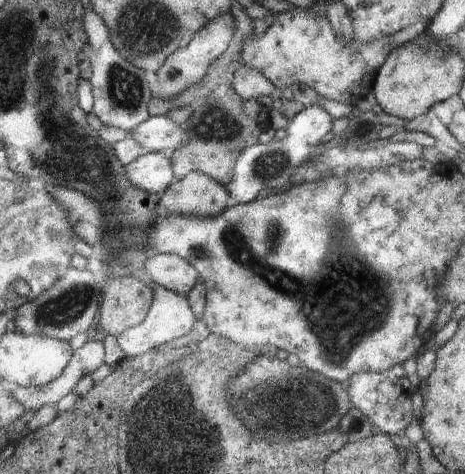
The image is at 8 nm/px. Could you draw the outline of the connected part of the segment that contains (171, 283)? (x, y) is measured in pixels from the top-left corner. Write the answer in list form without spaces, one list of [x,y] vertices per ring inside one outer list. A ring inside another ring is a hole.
[[[157,253],[147,259],[149,274],[158,285],[187,296],[200,279],[198,270],[178,254]]]

